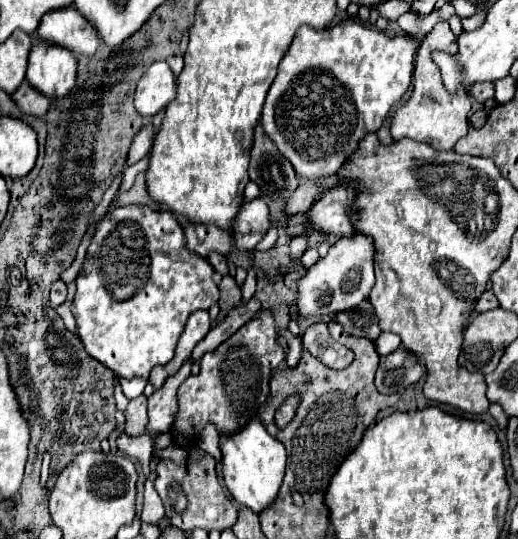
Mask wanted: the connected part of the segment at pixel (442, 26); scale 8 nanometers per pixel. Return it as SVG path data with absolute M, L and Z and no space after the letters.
M440 20L422 40L420 54L416 54L416 70L414 70L414 88L408 102L404 102L392 118L392 138L416 138L416 140L430 140L434 148L452 150L452 146L468 134L468 112L470 112L470 94L466 90L456 90L454 94L444 88L442 74L438 64L432 60L432 52L442 50L452 56L458 54L456 36L452 34L446 20Z

